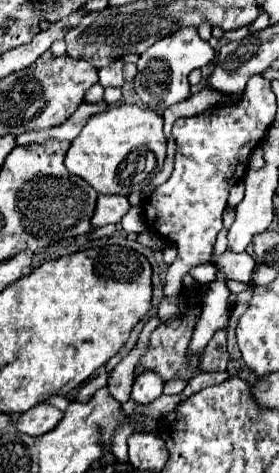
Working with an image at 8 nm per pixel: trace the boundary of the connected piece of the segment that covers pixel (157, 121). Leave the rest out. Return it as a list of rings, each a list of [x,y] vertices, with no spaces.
[[[114,105],[88,119],[88,123],[80,131],[80,135],[72,141],[72,145],[66,153],[64,165],[70,173],[88,181],[98,193],[130,195],[152,183],[152,179],[162,171],[164,159],[166,159],[166,137],[162,133],[162,117],[152,113],[152,109],[146,109],[146,107]]]

